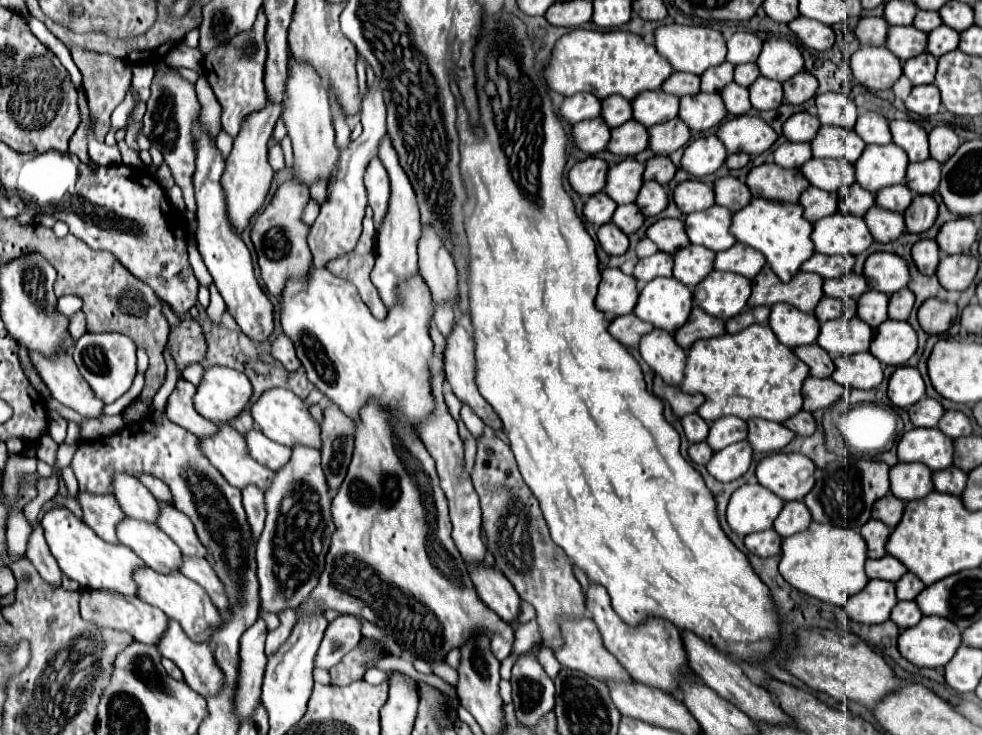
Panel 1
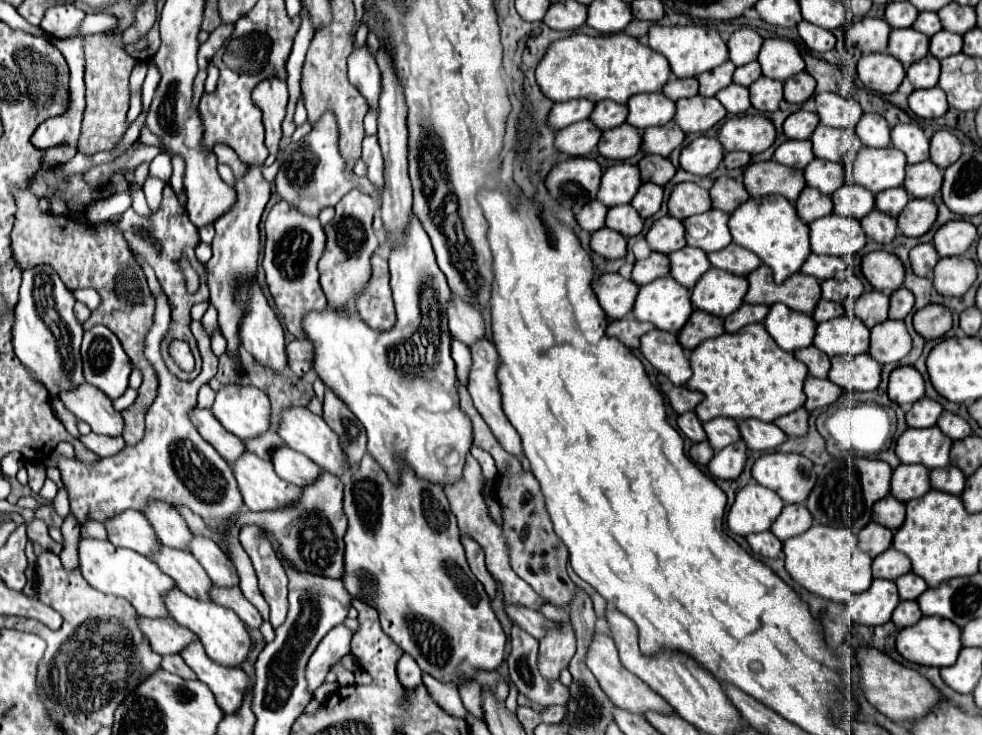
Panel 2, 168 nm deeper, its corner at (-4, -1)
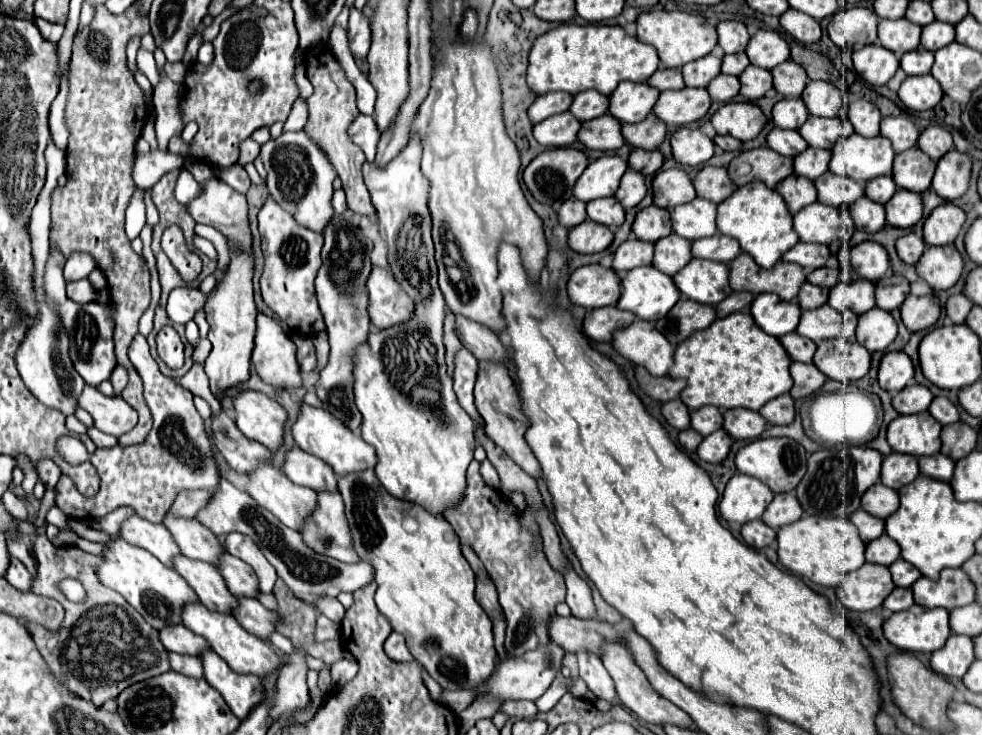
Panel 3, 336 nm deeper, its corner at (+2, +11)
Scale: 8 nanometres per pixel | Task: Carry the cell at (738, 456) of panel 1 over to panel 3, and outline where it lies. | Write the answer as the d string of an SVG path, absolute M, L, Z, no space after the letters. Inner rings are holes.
M719 429L703 439L703 443L697 447L697 455L707 463L723 463L731 451L731 445L733 437L725 429Z

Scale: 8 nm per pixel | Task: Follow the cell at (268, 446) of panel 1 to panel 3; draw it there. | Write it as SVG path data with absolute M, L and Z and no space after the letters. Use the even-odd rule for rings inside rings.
M291 447L285 453L285 463L283 463L283 473L299 485L305 485L313 491L335 491L337 489L337 477L333 469L321 461L315 459L313 455L305 453L299 447Z

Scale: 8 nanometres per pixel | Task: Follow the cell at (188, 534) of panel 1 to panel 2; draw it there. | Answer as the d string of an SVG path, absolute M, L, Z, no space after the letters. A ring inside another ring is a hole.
M195 535L191 541L191 553L193 557L203 565L207 575L217 587L235 587L239 585L237 571L229 557L209 539Z

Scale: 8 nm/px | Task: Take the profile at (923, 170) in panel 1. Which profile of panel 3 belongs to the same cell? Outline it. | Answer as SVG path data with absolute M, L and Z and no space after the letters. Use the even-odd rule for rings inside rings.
M911 147L909 151L903 151L895 157L893 181L901 189L923 193L931 187L935 165L937 163L931 161L931 157L927 157L919 147Z

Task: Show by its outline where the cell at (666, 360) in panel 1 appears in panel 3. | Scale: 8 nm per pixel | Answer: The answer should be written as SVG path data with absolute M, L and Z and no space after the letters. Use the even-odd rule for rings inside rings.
M633 321L627 329L621 329L613 335L613 347L623 355L627 357L629 361L637 363L637 365L643 365L647 367L647 371L651 375L657 375L657 377L663 377L669 373L671 365L673 365L673 347L671 343L655 329L653 323L649 321Z

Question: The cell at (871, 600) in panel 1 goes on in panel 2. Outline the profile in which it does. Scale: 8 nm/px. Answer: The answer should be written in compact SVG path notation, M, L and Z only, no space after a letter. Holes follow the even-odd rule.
M873 579L871 587L859 595L853 595L847 603L847 613L853 623L859 625L883 625L891 621L895 607L899 605L899 593L893 581Z

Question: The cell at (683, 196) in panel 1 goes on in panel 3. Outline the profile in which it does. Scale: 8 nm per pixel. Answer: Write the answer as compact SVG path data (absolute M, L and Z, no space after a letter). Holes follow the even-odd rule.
M683 169L659 171L653 179L653 203L657 207L677 207L697 197L689 175Z

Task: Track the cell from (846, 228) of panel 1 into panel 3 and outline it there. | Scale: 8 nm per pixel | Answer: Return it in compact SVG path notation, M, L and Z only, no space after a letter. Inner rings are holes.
M819 201L803 207L793 217L793 227L801 241L831 245L835 241L847 239L847 231L841 223L841 211L837 207L827 207Z

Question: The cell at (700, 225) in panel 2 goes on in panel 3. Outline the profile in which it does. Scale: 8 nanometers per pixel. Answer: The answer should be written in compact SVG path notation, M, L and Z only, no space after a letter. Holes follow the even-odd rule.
M697 197L691 203L683 203L671 211L673 231L677 231L677 235L689 241L711 237L717 233L715 215L717 215L717 205Z

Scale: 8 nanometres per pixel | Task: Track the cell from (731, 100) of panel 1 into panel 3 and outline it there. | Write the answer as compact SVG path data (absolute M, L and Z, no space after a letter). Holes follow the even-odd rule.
M717 75L709 85L707 85L707 91L711 95L713 101L717 103L727 103L731 101L741 89L741 83L739 83L739 77L735 75Z

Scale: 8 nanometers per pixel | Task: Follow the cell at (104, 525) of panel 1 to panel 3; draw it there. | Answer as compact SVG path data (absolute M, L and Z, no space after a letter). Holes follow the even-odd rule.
M133 513L129 519L121 523L119 533L127 543L147 549L167 567L171 567L173 557L179 555L179 547L175 545L171 533L167 533L167 529L161 523L151 523L139 517L137 513Z

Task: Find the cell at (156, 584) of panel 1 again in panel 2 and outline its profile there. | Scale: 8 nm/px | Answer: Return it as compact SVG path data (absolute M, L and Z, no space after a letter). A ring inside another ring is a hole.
M173 589L165 595L165 605L169 609L169 615L179 625L187 627L189 631L193 631L201 639L207 655L213 661L227 665L227 667L241 667L247 661L249 651L253 649L253 639L249 637L247 627L239 621L239 617L233 611L229 611L217 603L205 603L205 601L191 599L185 593L181 593L179 589Z

